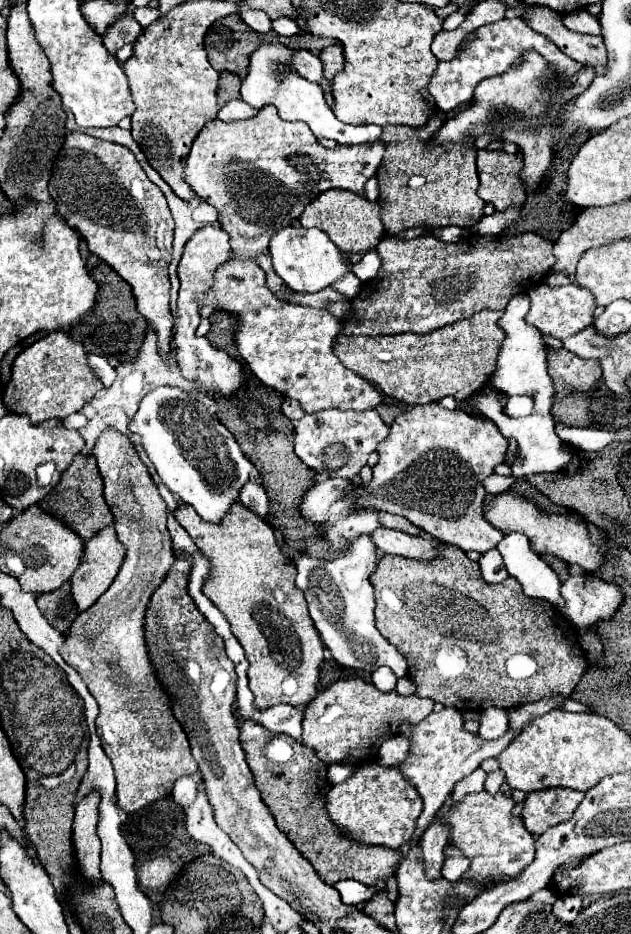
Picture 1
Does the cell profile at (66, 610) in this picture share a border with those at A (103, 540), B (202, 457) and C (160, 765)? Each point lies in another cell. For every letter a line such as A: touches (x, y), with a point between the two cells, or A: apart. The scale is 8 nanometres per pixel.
A: touches (73, 598)
B: apart
C: touches (71, 624)

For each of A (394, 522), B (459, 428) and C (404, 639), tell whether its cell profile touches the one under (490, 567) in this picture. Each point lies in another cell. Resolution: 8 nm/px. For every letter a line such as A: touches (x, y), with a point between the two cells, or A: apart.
A: apart
B: touches (488, 550)
C: touches (485, 580)

